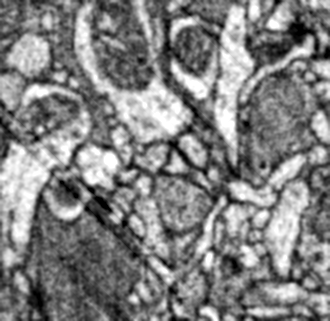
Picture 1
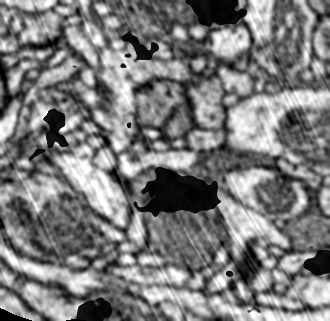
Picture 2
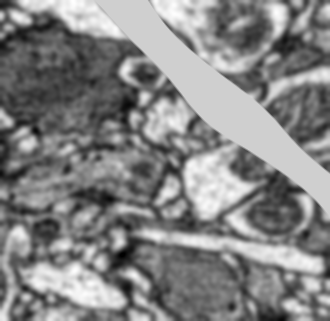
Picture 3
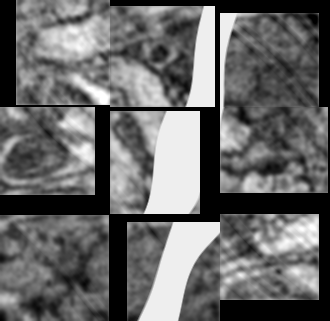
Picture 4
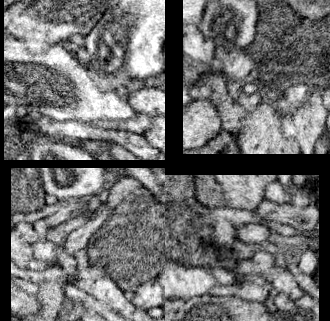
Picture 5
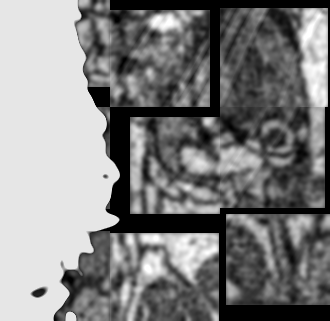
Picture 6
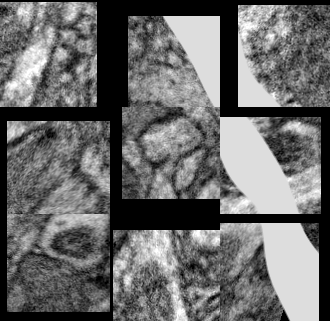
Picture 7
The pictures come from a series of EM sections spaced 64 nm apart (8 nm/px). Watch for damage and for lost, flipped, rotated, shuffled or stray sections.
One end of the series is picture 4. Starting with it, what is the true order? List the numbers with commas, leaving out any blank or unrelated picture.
4, 6, 3, 1, 2, 7, 5

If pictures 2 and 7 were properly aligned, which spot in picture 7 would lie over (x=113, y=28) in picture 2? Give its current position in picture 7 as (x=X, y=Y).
(x=264, y=35)

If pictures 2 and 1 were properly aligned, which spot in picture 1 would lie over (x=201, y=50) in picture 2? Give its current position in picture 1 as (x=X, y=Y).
(x=113, y=193)

